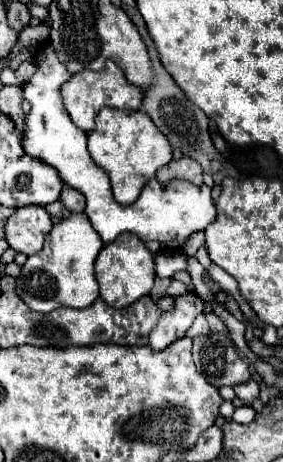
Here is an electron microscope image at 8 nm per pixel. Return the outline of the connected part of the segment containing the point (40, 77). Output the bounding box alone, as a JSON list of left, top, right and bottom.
[21,42,123,242]

